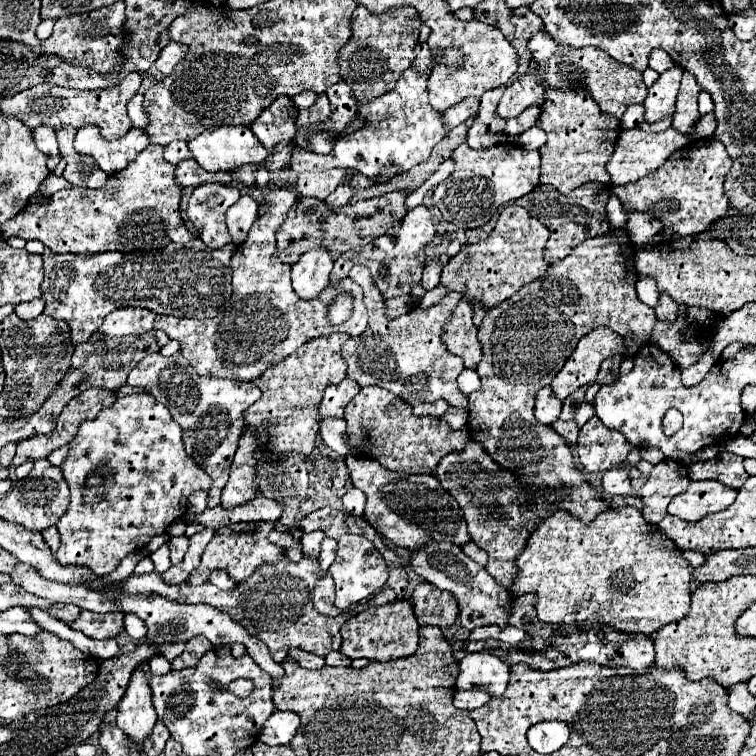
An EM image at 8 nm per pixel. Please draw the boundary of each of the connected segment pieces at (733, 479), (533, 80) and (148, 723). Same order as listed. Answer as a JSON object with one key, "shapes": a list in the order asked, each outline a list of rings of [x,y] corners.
{"shapes":[[[[721,452],[711,460],[691,464],[689,478],[691,480],[717,480],[727,488],[739,490],[749,478],[749,474],[743,470],[743,458],[729,452]]],[[[523,74],[523,78],[517,78],[513,84],[505,88],[495,114],[503,120],[509,120],[523,112],[527,106],[541,106],[543,102],[545,94],[543,86],[539,84],[539,78],[535,74]]],[[[141,666],[135,668],[125,696],[117,704],[117,726],[141,748],[143,738],[157,722],[157,712],[151,704],[151,688]]]]}

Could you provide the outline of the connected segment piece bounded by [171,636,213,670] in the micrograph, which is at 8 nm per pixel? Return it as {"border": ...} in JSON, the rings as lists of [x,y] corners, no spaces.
{"border":[[[195,636],[193,640],[187,642],[187,648],[181,656],[177,656],[173,662],[171,662],[171,668],[173,670],[181,670],[181,668],[189,668],[189,666],[197,666],[197,662],[201,660],[201,656],[211,650],[211,642],[205,638],[205,636]]]}

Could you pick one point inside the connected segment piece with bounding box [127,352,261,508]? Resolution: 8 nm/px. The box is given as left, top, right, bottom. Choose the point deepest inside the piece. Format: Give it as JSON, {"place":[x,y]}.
{"place":[210,411]}

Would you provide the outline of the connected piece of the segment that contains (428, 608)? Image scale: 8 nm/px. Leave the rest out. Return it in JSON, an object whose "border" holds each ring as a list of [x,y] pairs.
{"border":[[[421,582],[413,592],[415,616],[421,626],[451,628],[459,616],[457,600],[451,592],[439,590],[429,582]]]}

